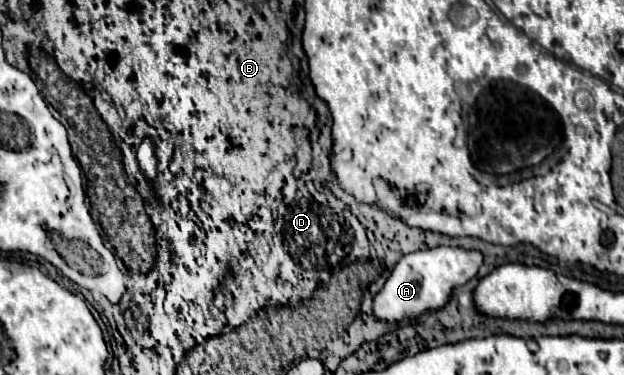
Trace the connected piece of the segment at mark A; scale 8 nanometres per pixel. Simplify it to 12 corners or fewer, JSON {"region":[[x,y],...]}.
{"region":[[438,246],[400,258],[374,294],[378,322],[448,304],[482,254]]}

